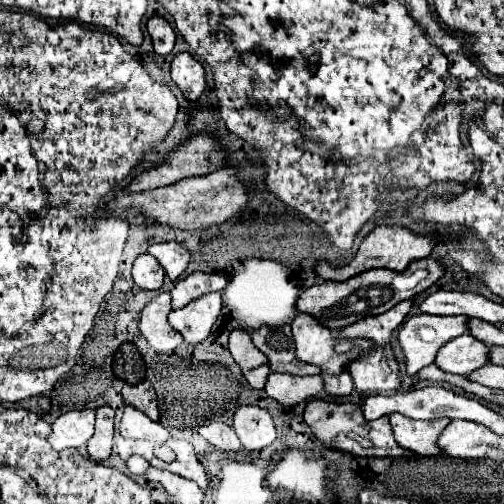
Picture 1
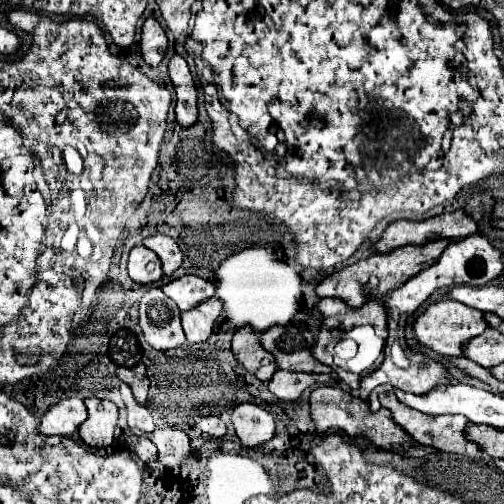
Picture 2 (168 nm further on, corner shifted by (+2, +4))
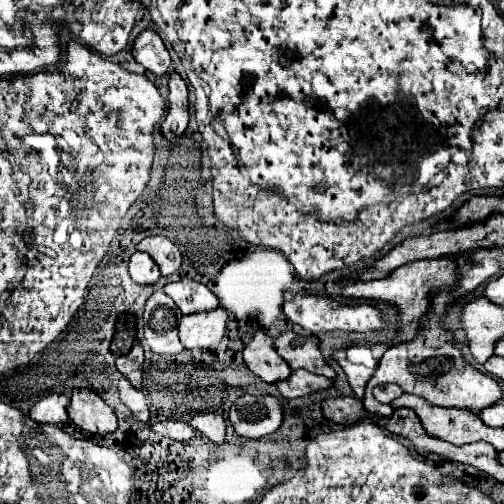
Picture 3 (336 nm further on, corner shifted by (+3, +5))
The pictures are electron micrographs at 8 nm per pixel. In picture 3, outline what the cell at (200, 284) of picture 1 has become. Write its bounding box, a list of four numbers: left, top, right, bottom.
[163,279,219,315]

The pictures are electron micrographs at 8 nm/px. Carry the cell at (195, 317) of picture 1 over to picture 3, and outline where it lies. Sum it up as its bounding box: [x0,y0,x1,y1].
[179,307,227,349]

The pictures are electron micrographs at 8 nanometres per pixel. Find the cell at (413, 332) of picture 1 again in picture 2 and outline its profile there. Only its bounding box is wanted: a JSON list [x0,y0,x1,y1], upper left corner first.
[412,300,488,356]

